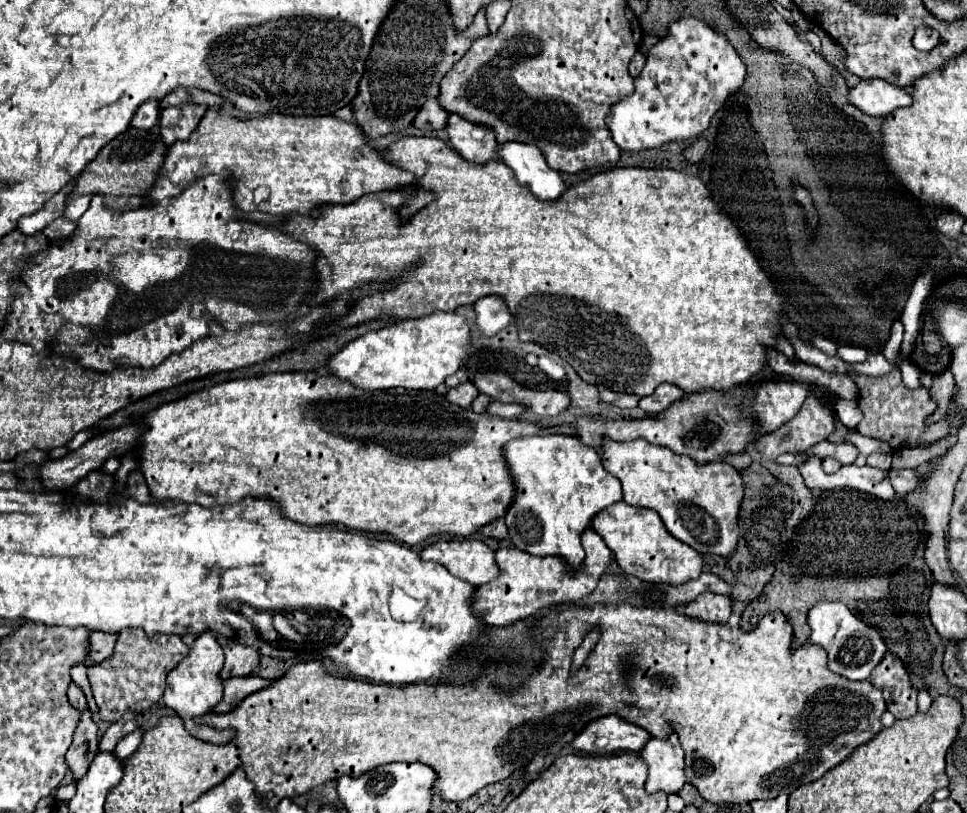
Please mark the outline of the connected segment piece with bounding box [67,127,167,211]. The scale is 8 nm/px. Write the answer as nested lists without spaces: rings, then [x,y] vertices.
[[[127,129],[121,133],[121,137],[115,137],[109,145],[97,153],[97,157],[85,167],[85,171],[77,177],[75,187],[71,193],[67,193],[67,199],[75,199],[77,195],[101,195],[107,209],[119,209],[119,211],[131,211],[141,207],[143,195],[147,187],[153,185],[159,167],[163,165],[165,145],[161,137],[153,131],[141,131],[141,129]]]

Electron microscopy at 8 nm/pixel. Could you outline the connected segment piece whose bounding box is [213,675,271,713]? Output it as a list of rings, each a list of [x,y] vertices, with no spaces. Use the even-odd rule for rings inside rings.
[[[237,677],[237,679],[229,679],[223,681],[223,699],[213,707],[213,713],[229,713],[231,709],[235,709],[247,695],[263,689],[265,685],[269,685],[269,679],[261,679],[261,677]]]

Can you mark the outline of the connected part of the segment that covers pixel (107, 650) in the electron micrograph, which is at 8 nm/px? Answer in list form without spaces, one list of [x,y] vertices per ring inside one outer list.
[[[91,631],[91,649],[87,657],[87,665],[101,663],[113,653],[113,645],[117,643],[117,633],[101,633],[101,631]]]

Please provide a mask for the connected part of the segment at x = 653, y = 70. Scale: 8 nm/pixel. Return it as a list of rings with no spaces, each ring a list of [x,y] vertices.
[[[681,17],[673,25],[669,25],[667,37],[663,37],[647,55],[647,63],[635,81],[635,95],[615,103],[611,107],[607,127],[615,145],[623,151],[643,151],[653,149],[669,141],[683,141],[689,137],[697,137],[709,127],[709,121],[717,109],[723,107],[727,97],[735,93],[745,81],[745,65],[735,53],[733,45],[711,27],[707,27],[701,19]]]

